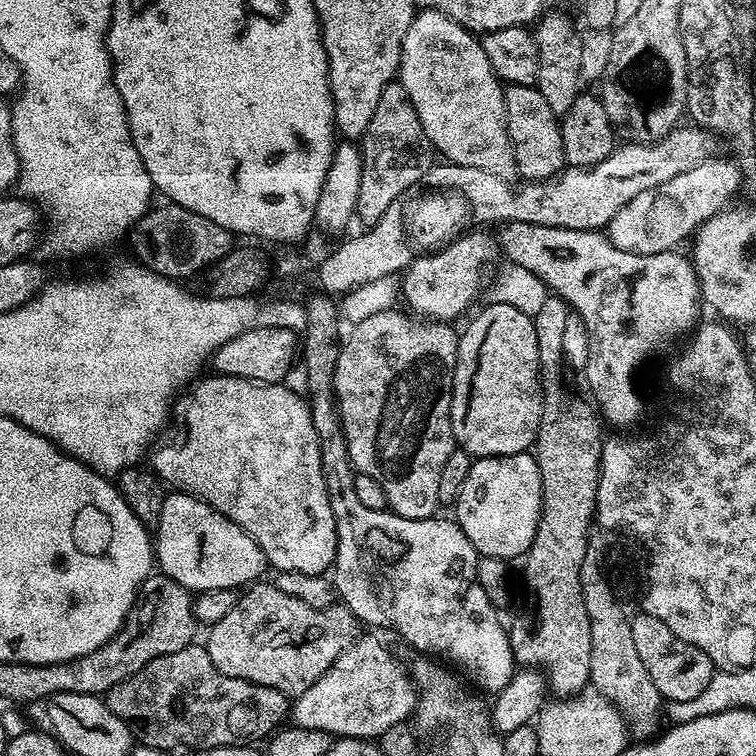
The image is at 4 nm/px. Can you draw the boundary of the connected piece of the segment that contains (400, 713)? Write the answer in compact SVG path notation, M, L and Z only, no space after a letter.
M362 636L353 639L352 645L332 663L322 674L322 678L318 678L318 682L314 682L314 686L310 686L302 695L295 697L290 708L290 716L295 727L326 730L334 738L366 740L380 737L383 732L390 730L390 726L405 723L413 715L418 694L409 675L405 669L404 672L400 669L391 654L380 645L378 637Z

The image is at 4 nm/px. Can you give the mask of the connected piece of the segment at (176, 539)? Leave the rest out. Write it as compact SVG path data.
M165 495L160 523L154 532L154 556L158 568L174 582L184 585L195 594L218 590L225 586L248 586L266 569L262 550L234 522L225 520L208 504L201 504L196 496Z

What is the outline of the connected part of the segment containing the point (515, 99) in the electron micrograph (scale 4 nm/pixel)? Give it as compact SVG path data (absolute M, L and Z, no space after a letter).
M508 84L504 90L504 109L517 173L528 182L559 176L566 167L560 120L538 88L532 84Z

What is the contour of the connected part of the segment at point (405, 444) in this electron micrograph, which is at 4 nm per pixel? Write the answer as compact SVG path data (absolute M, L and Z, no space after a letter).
M395 307L388 308L351 325L348 341L340 344L334 386L353 469L359 475L374 478L386 490L388 508L396 515L430 520L437 515L440 504L438 482L442 470L450 454L458 448L450 422L458 332L443 320L398 311Z

